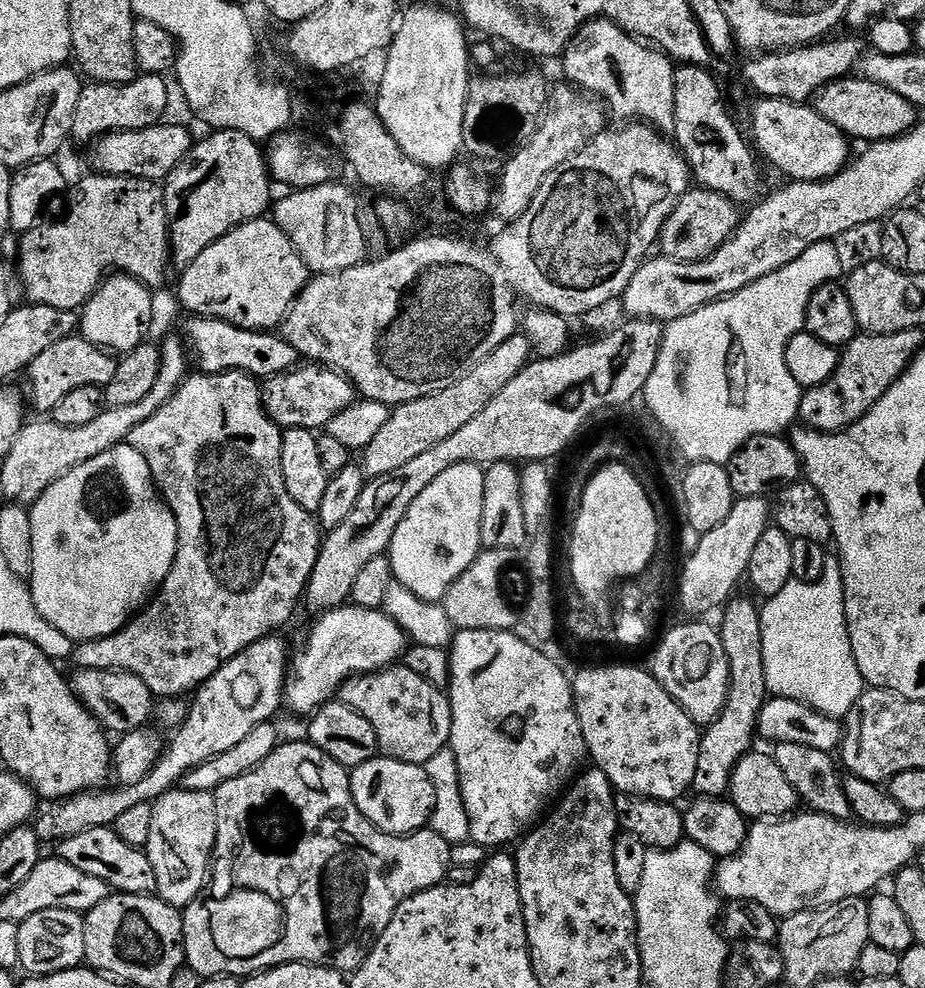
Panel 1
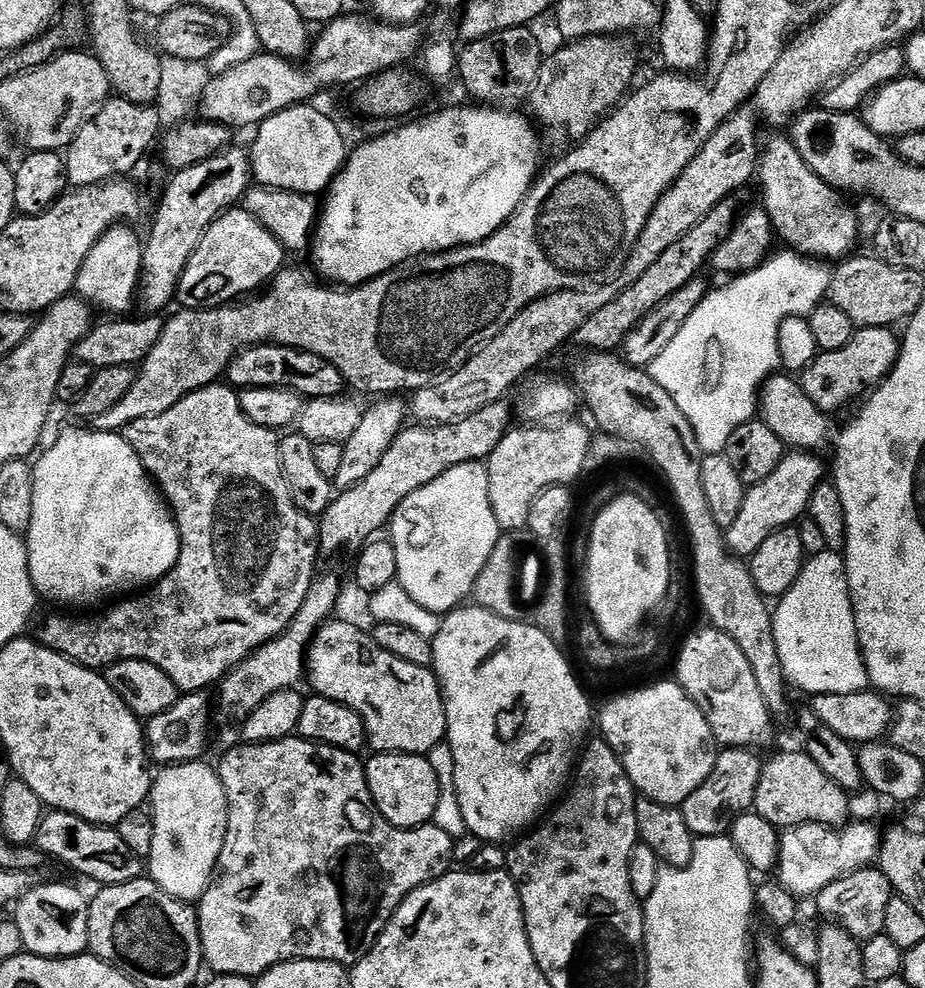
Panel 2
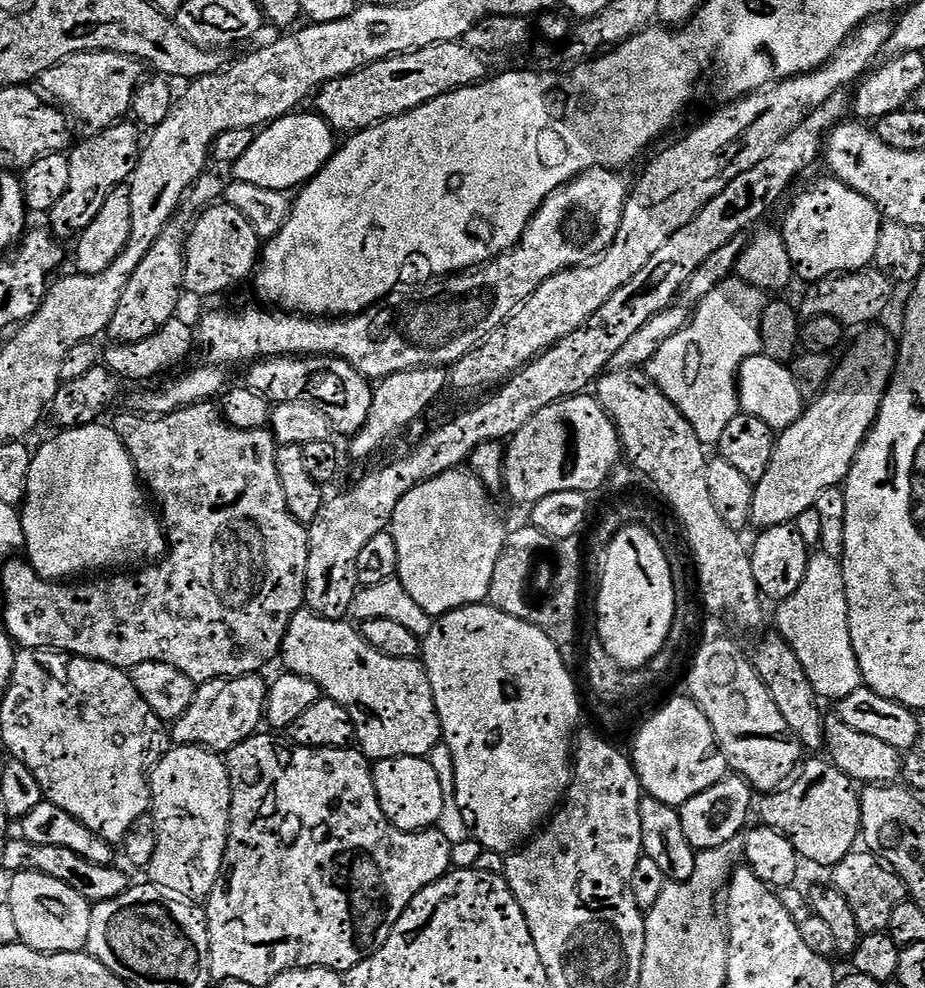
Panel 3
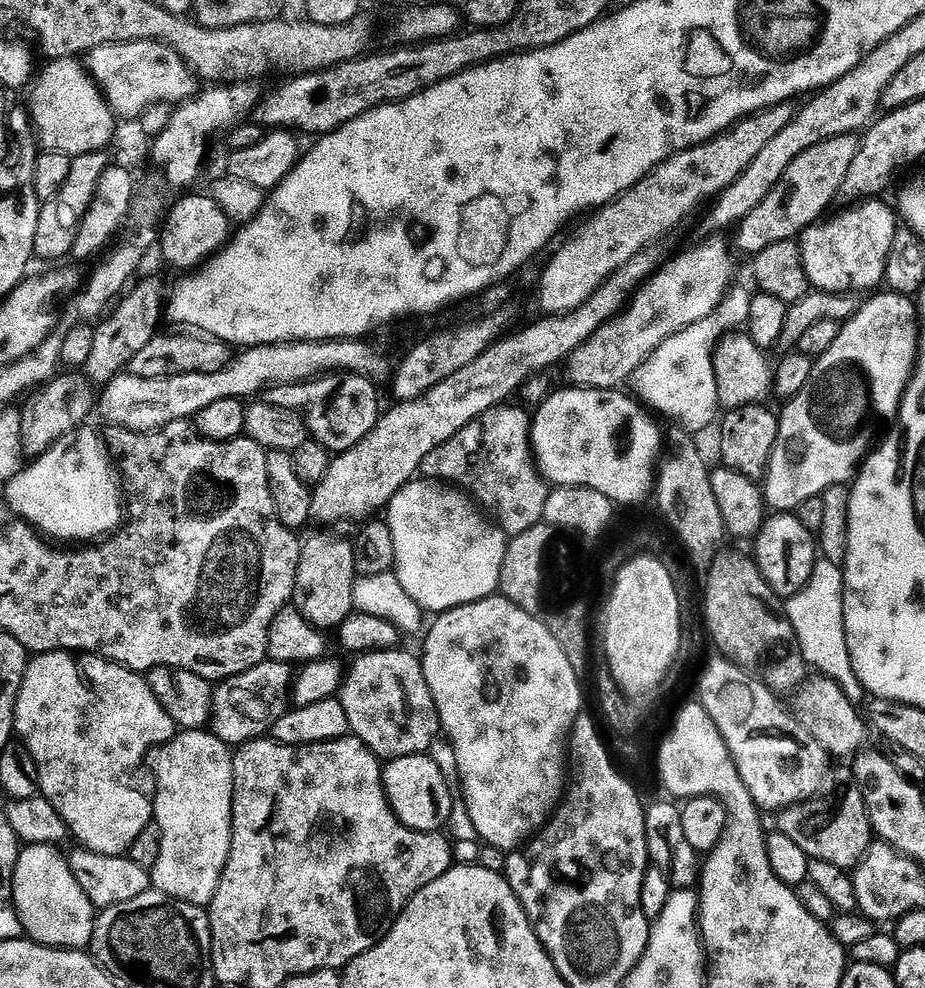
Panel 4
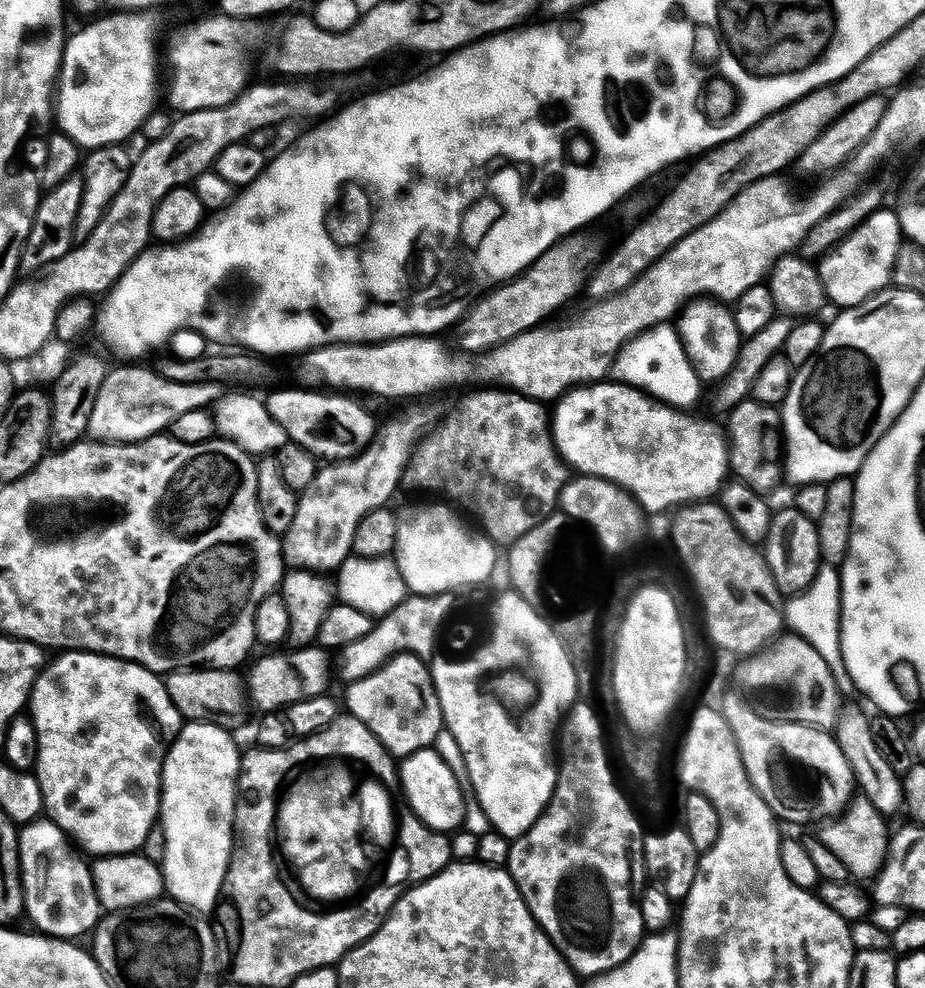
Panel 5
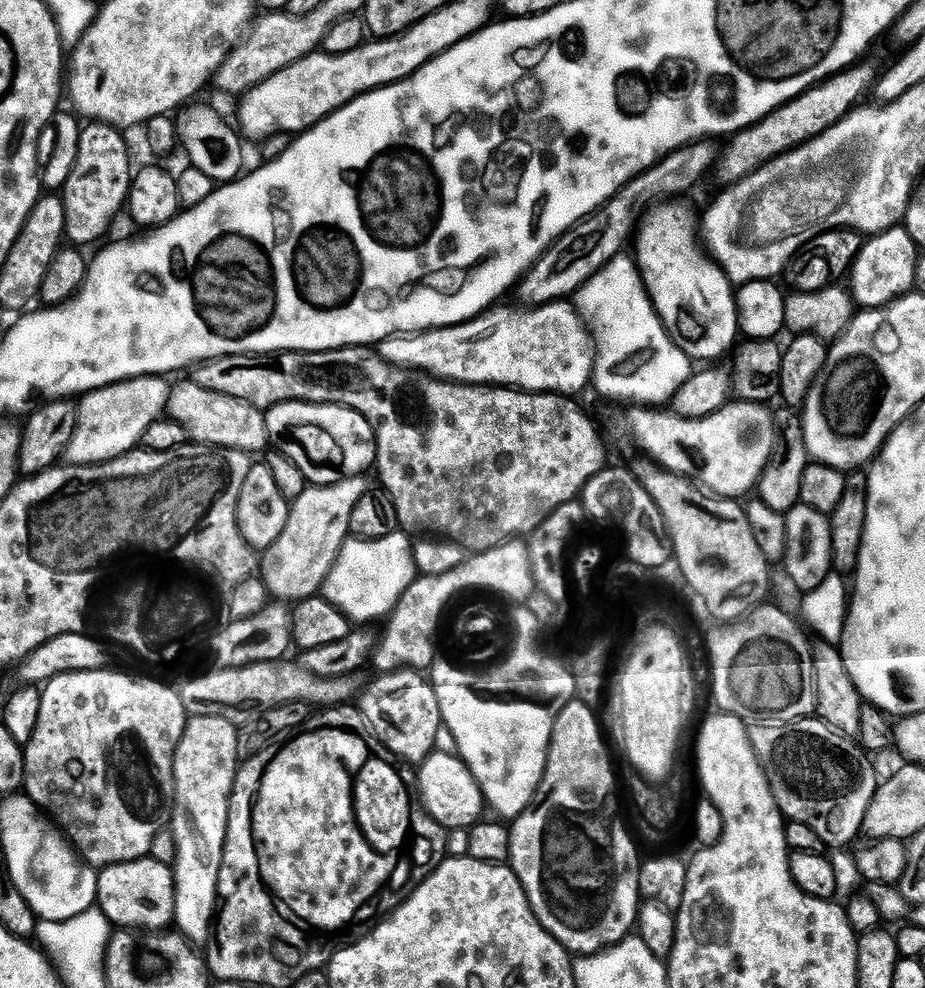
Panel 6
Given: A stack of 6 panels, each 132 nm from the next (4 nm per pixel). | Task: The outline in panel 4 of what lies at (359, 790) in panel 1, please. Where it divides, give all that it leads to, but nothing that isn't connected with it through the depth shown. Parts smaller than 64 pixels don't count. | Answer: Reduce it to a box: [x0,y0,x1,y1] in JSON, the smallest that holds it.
[383,755,451,832]

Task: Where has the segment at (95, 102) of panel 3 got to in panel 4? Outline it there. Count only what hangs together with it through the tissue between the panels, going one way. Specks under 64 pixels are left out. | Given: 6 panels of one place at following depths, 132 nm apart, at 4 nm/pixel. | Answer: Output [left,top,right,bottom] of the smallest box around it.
[90,40,198,121]

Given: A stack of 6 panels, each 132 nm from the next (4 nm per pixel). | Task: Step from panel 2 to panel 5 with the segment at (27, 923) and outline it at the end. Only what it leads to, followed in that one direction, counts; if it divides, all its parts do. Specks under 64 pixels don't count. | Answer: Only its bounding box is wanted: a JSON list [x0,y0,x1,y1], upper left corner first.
[20,818,102,941]

